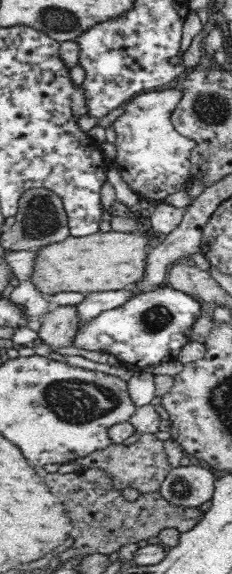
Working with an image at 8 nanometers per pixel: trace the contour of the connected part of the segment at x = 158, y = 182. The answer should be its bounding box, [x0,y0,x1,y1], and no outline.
[111,89,195,201]

